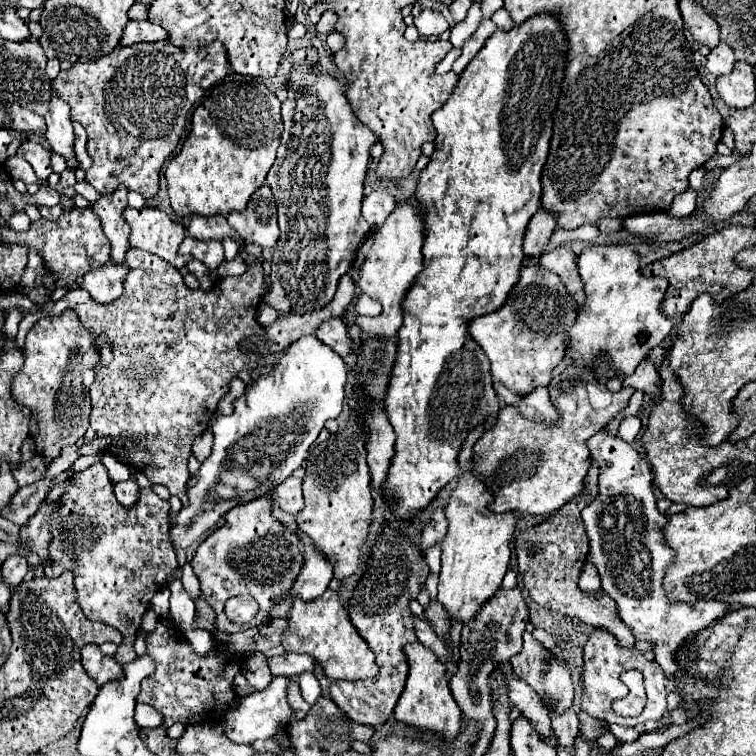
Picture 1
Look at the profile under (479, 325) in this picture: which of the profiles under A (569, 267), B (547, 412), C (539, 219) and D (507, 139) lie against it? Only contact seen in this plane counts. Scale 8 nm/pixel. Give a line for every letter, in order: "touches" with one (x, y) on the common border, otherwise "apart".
A: touches (561, 280)
B: touches (516, 392)
C: touches (533, 256)
D: touches (489, 313)

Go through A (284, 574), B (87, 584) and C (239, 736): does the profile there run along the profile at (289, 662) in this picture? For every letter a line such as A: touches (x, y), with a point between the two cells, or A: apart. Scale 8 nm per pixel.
A: apart
B: apart
C: touches (283, 675)

